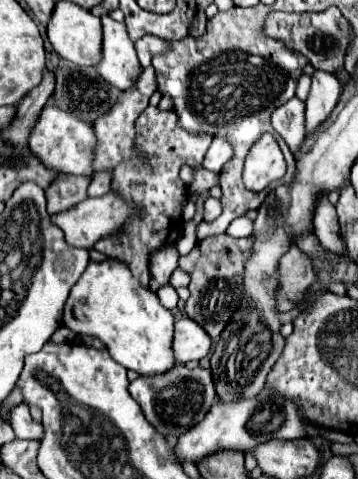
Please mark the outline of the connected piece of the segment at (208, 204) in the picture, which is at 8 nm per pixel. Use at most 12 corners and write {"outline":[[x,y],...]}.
{"outline":[[218,198],[204,202],[202,220],[214,220],[222,214],[222,202]]}

